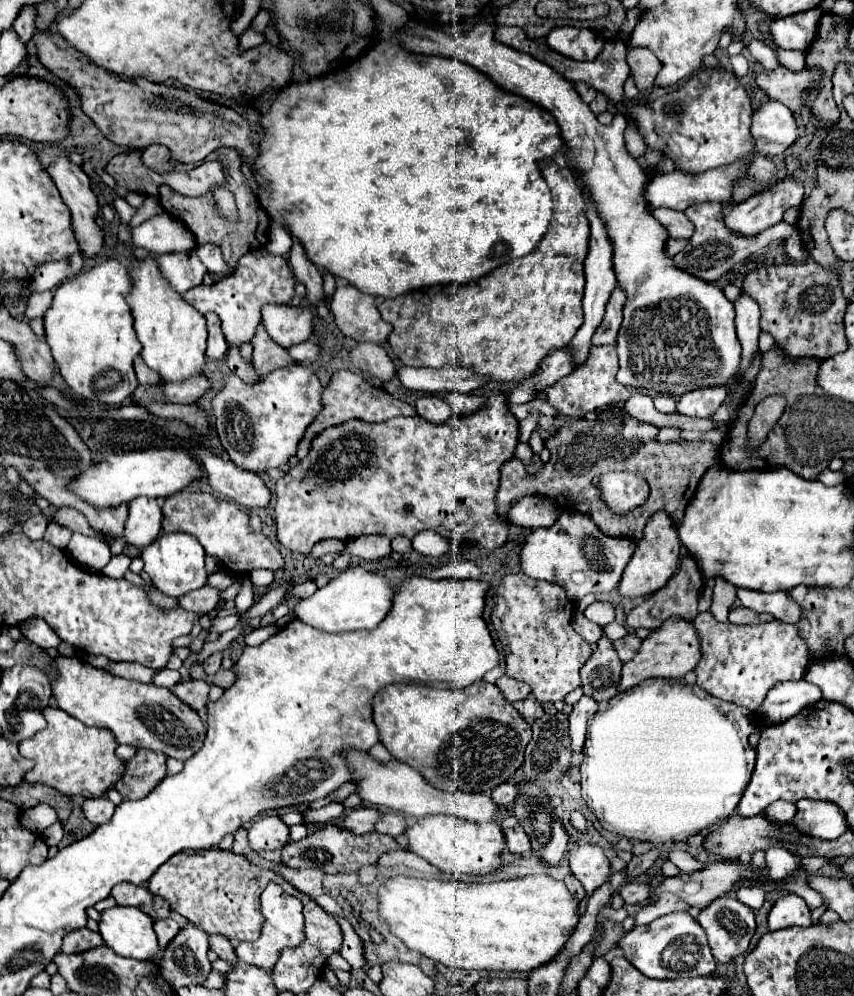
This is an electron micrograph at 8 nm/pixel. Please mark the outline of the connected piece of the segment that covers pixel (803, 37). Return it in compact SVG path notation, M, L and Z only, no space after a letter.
M810 9L804 13L772 19L770 23L770 35L772 43L780 49L794 49L794 51L806 51L816 37L818 21L822 17L822 9Z

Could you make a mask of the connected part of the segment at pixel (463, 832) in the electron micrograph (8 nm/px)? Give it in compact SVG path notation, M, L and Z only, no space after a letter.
M428 815L410 823L404 837L408 841L408 851L424 857L428 863L446 873L494 875L502 869L500 855L506 847L506 841L502 827L496 821L474 823L450 815Z

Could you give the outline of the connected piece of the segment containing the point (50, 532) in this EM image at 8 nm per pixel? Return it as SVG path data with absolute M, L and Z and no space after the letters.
M50 521L50 523L48 523L46 535L44 535L44 539L46 539L48 543L56 545L58 549L66 549L70 537L72 537L72 531L70 531L70 529L64 529L64 527L56 525L56 521Z

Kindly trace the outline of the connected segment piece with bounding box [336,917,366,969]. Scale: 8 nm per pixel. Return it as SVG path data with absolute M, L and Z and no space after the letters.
M336 917L336 921L340 923L340 927L344 931L344 943L342 943L340 955L350 963L352 969L362 969L366 965L366 961L364 961L364 953L362 953L364 945L362 945L360 937L356 935L356 931L352 929L352 925L346 919Z

